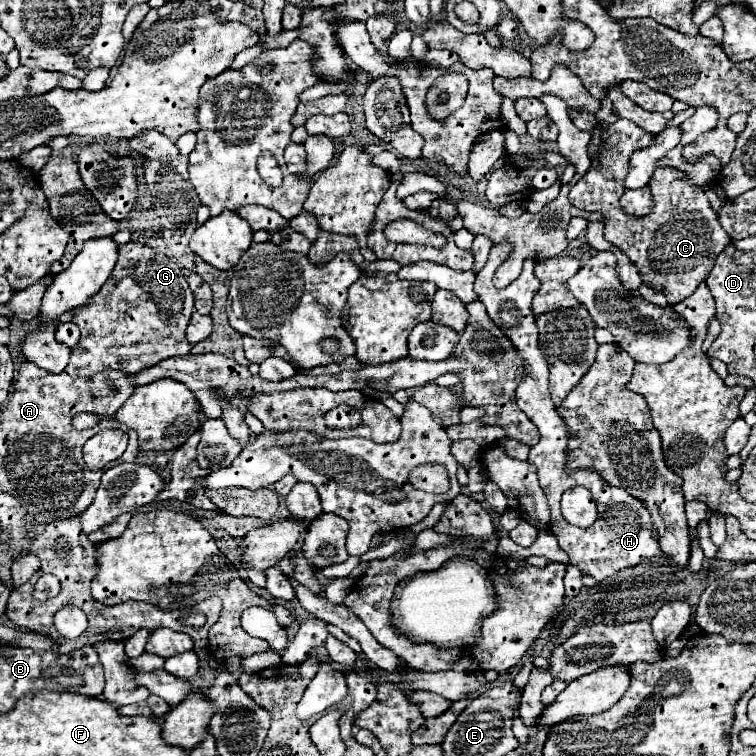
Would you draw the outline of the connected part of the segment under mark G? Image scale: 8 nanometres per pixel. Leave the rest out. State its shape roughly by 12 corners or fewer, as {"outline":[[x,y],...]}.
{"outline":[[129,242],[71,322],[69,376],[191,352],[187,258]]}

